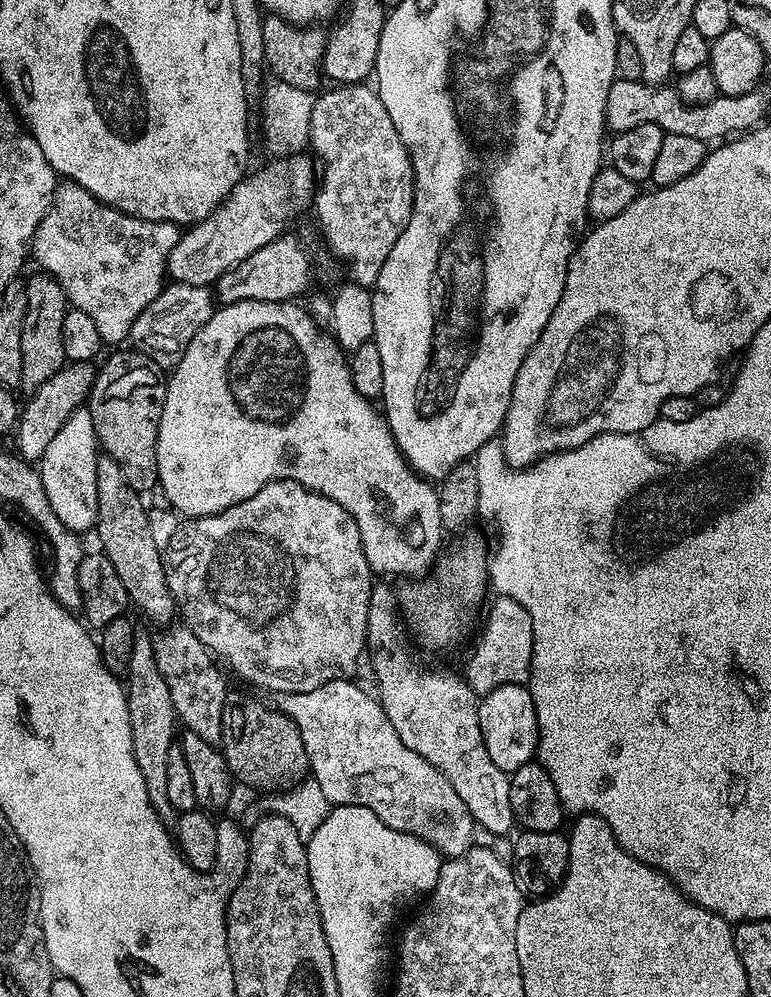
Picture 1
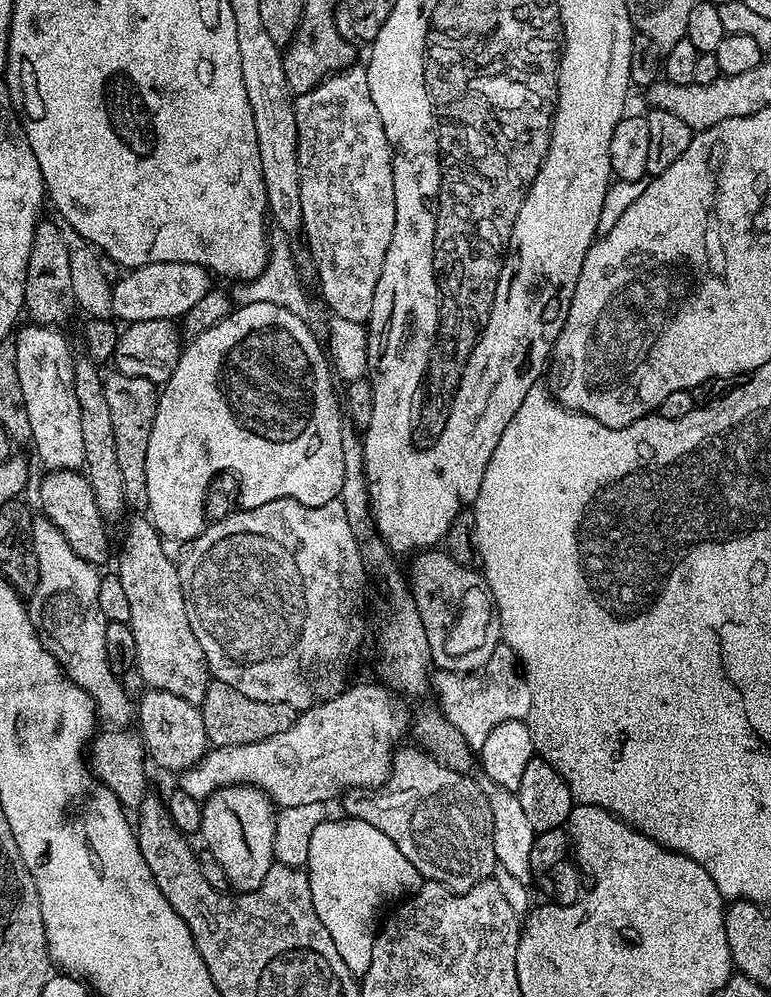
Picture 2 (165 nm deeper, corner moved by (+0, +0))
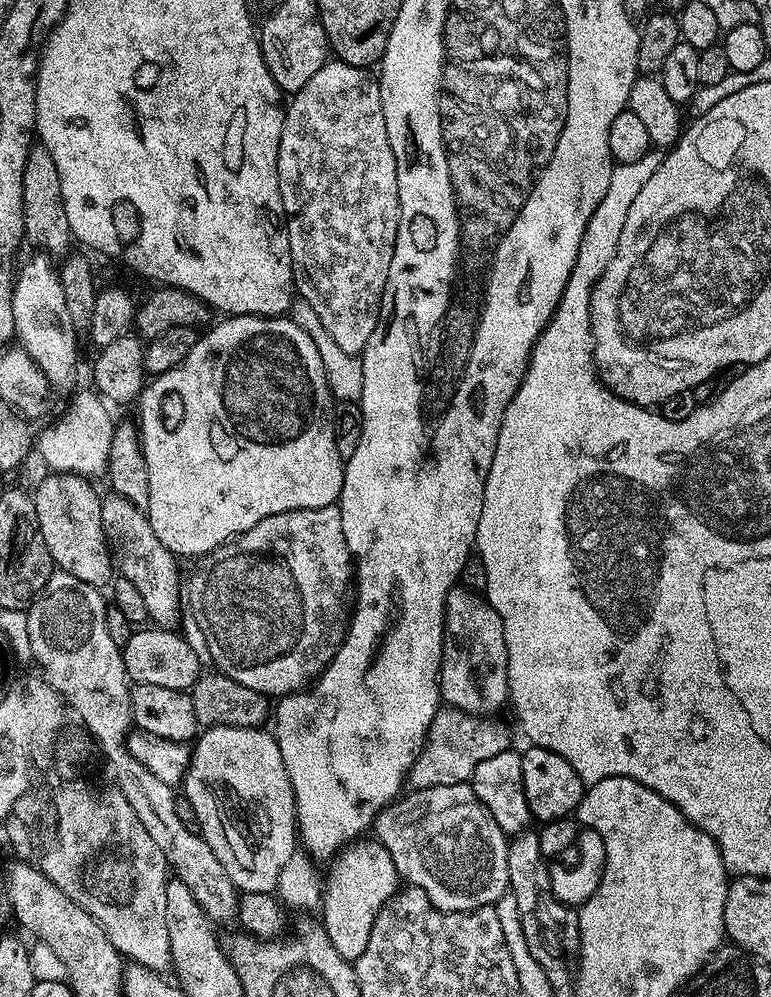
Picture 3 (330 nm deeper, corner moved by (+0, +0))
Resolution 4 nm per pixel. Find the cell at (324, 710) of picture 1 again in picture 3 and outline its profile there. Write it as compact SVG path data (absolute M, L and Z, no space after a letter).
M471 783L432 785L408 794L380 812L374 825L375 839L392 857L401 879L407 885L423 890L431 904L443 912L472 912L495 905L509 891L510 842L489 808L474 794Z

